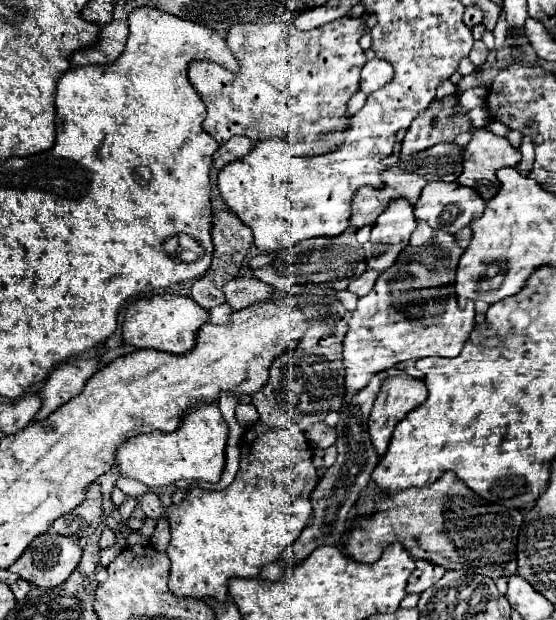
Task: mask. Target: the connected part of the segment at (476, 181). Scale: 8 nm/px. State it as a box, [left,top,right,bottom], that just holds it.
[457,126,521,200]

